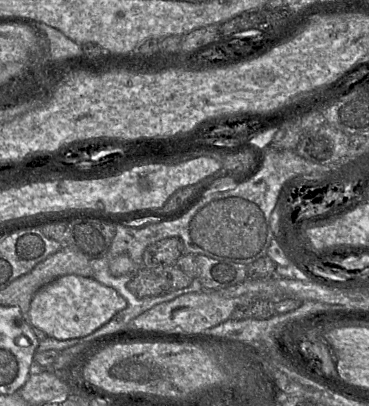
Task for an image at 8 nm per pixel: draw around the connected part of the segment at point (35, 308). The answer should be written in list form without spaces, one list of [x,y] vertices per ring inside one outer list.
[[[69,274],[56,278],[35,293],[28,311],[28,323],[58,340],[80,338],[96,331],[126,306],[126,300],[113,288],[93,277]]]

